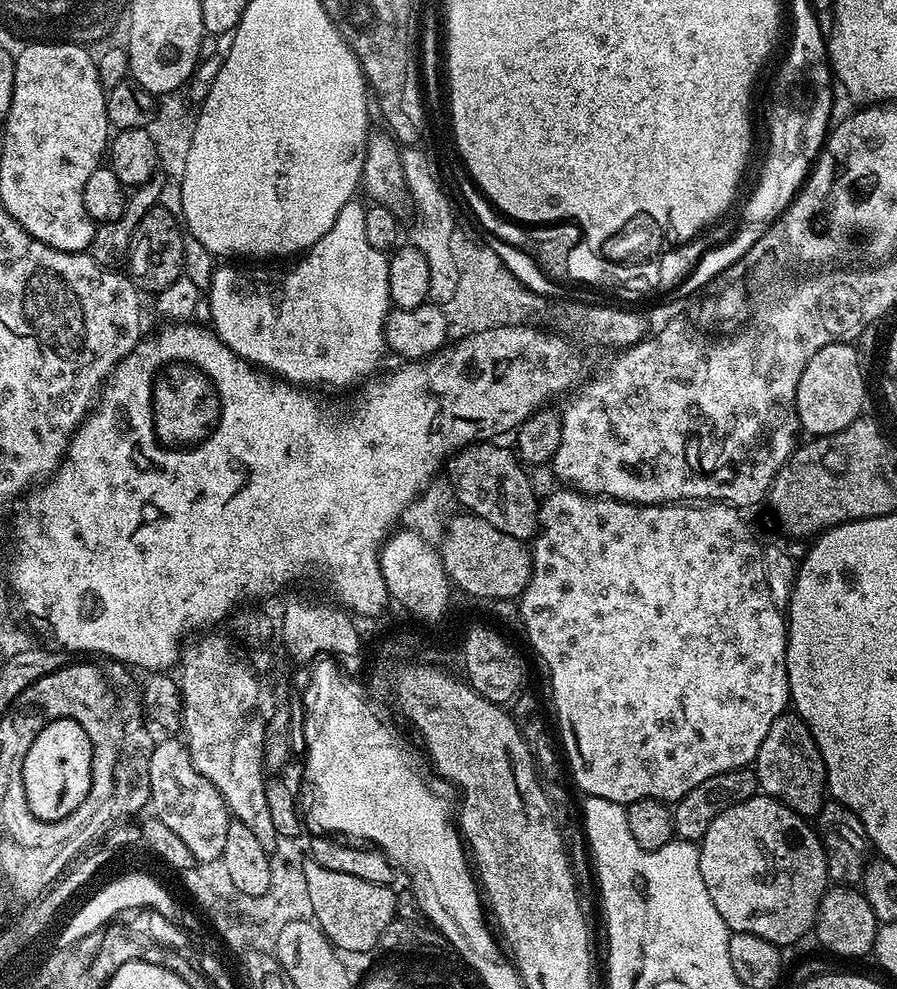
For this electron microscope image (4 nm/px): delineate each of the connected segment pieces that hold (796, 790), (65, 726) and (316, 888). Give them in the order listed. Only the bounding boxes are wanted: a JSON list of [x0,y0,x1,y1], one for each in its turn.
[[754,710,826,818],[22,720,92,821],[305,859,396,953]]

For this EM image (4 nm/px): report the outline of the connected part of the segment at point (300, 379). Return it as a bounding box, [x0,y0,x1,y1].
[206,198,393,388]

